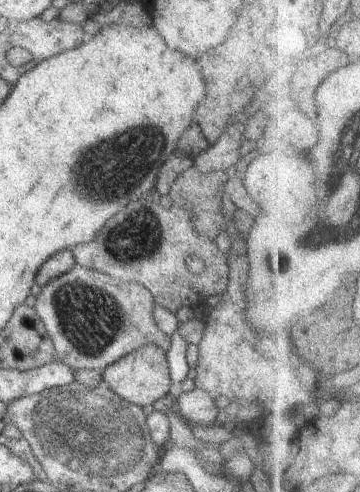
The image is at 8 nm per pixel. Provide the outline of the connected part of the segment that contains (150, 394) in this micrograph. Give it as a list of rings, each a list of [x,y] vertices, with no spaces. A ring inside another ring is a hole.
[[[154,344],[140,346],[136,351],[121,357],[103,370],[101,376],[103,383],[106,383],[116,395],[142,407],[152,405],[174,389],[169,376],[166,352]]]

